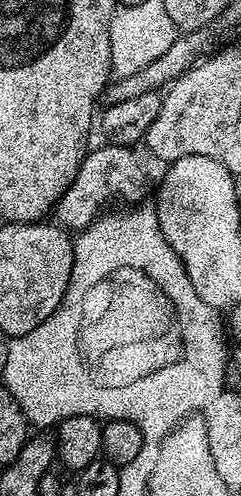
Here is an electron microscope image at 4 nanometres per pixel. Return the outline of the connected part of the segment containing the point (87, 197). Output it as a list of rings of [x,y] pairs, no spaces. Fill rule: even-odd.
[[[104,145],[86,153],[79,172],[75,172],[75,180],[71,180],[67,192],[57,201],[55,218],[66,231],[80,232],[91,225],[112,198],[123,198],[127,204],[137,204],[144,199],[141,197],[145,194],[145,170],[133,155],[134,151],[128,146]]]

